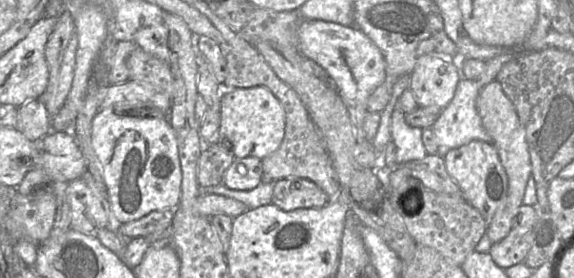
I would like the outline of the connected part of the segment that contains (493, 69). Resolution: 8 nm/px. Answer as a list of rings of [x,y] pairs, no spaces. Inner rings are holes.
[[[501,54],[485,61],[485,71],[477,80],[468,80],[465,78],[459,80],[453,99],[441,110],[431,127],[437,145],[437,156],[443,158],[449,150],[468,144],[471,141],[483,141],[493,145],[492,139],[485,131],[477,112],[476,99],[481,89],[495,80],[502,66],[513,59],[514,56],[514,54]]]

